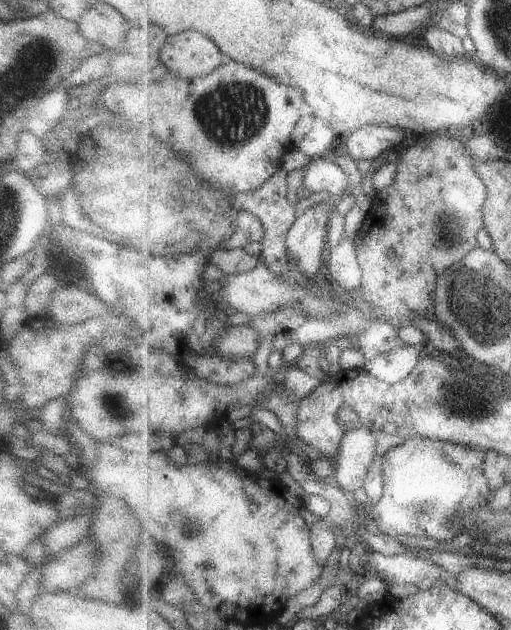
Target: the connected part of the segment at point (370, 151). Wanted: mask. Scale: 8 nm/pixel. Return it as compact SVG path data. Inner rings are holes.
M372 125L360 129L356 135L343 141L344 153L354 160L378 159L382 154L396 150L396 145L406 139L404 131L386 125Z

